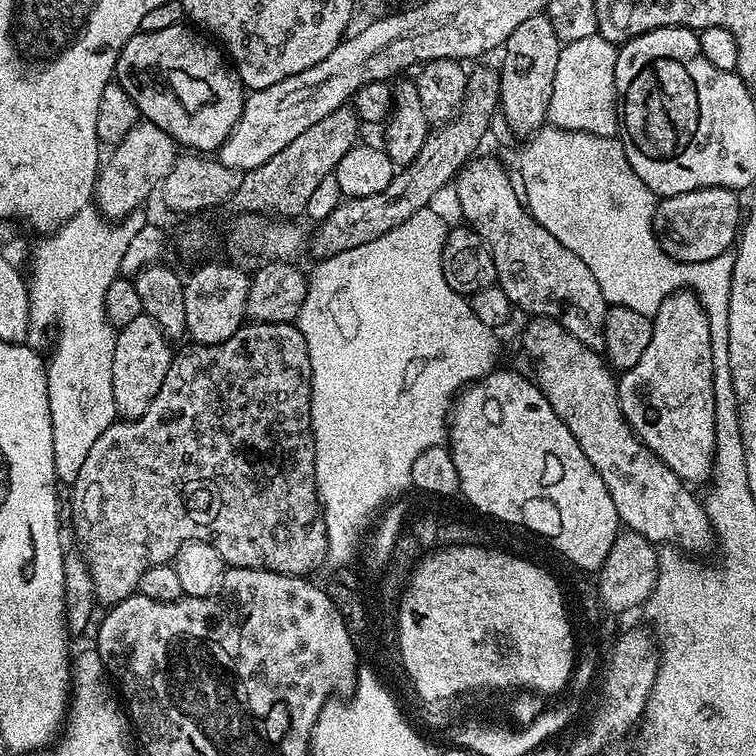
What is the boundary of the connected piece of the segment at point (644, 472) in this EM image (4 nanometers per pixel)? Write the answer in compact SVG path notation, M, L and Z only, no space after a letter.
M532 322L524 332L524 348L536 367L535 383L543 390L550 406L554 406L554 414L558 414L558 418L566 422L566 430L574 434L574 442L582 446L582 454L590 458L590 466L598 470L598 478L606 482L606 490L610 490L610 498L614 502L614 510L618 510L621 525L627 531L642 534L642 538L652 544L679 546L688 554L704 552L708 547L713 547L712 524L704 513L703 503L698 496L696 500L692 493L695 491L679 480L674 472L636 437L636 431L626 422L616 393L618 380L605 357L595 349L582 346L582 342L578 342L578 338L574 338L561 324L544 322L541 323L541 328L536 324L539 323Z

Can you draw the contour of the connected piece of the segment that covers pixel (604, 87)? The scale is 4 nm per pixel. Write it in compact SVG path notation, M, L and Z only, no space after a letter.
M599 33L561 47L548 106L547 121L553 127L600 137L615 137L619 133L619 105L614 78L617 54L617 45L606 42Z

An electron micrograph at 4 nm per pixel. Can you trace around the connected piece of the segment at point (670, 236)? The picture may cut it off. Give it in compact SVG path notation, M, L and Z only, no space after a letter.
M699 188L686 194L665 196L652 215L652 233L670 258L687 264L701 264L729 251L742 227L742 200L731 188Z

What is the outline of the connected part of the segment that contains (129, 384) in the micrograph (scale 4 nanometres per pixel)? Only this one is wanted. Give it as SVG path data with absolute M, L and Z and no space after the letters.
M146 315L134 318L130 326L117 331L114 342L114 406L117 417L136 420L150 410L150 402L154 402L158 390L162 390L173 355L174 348L168 337Z

